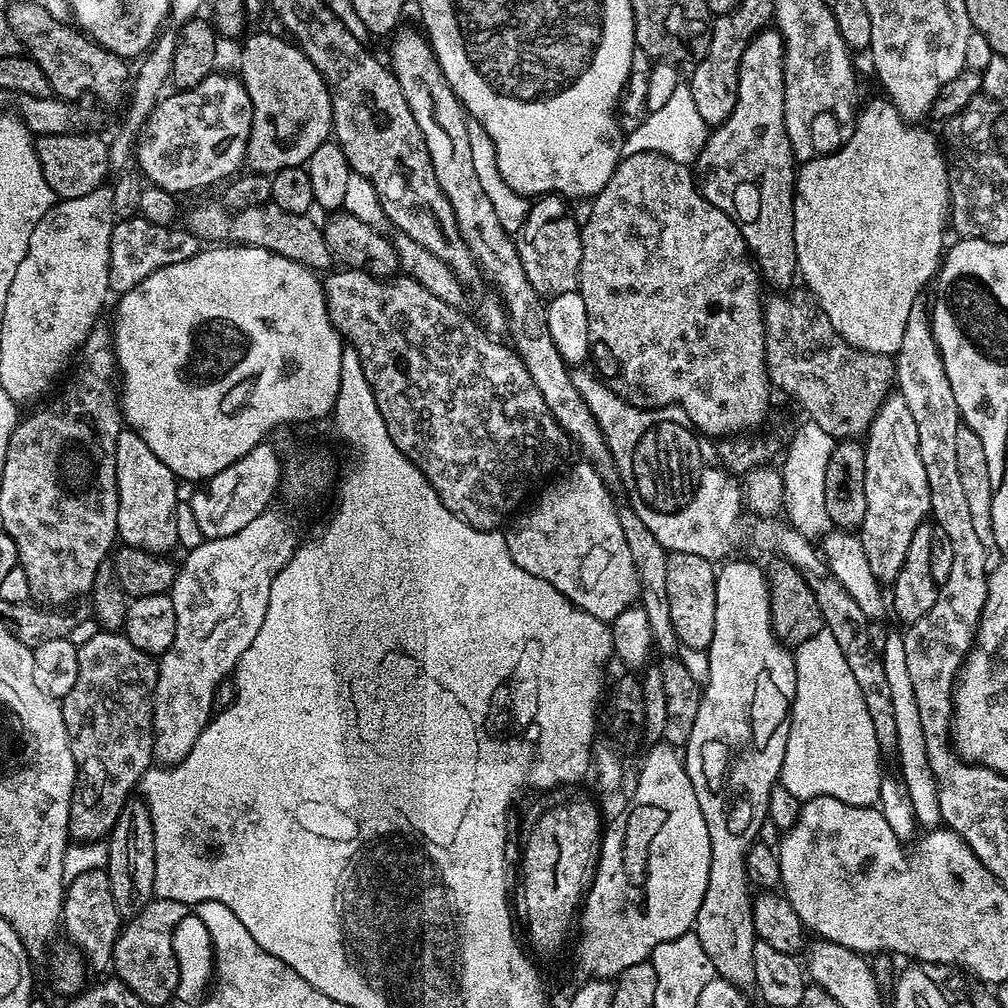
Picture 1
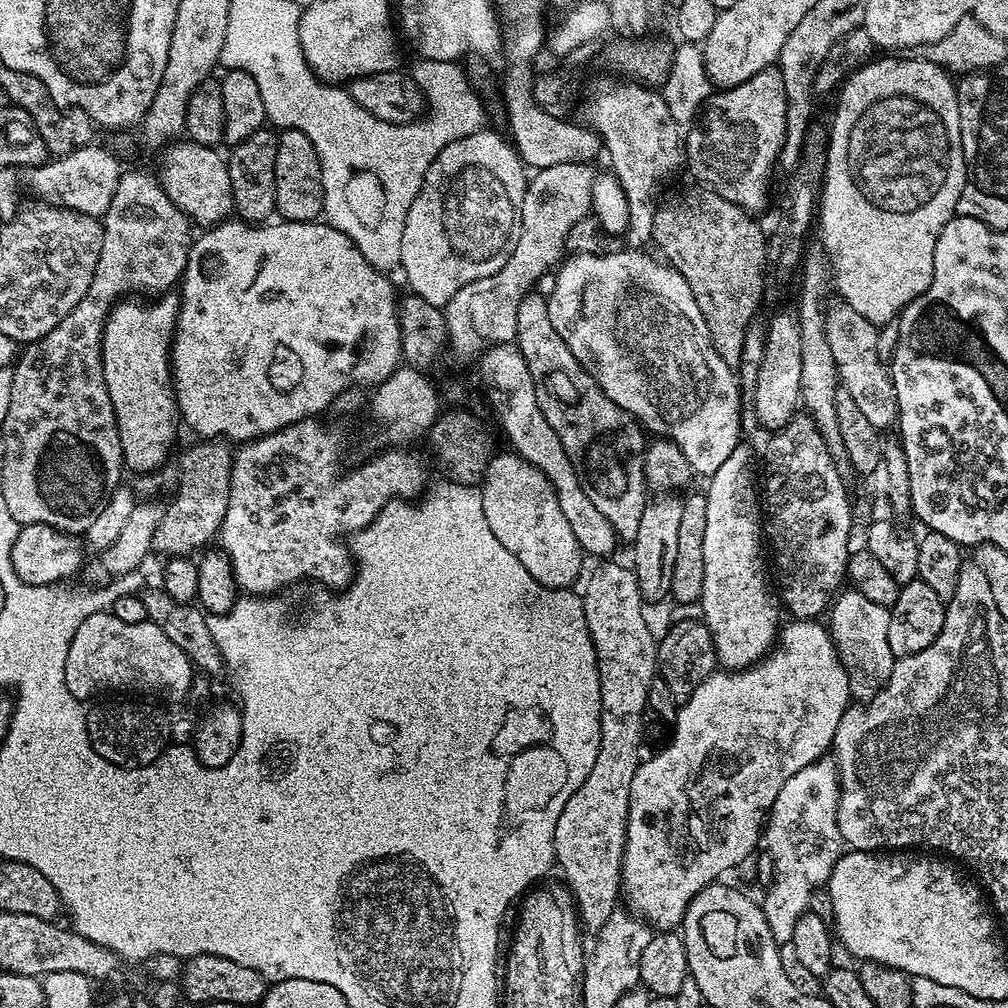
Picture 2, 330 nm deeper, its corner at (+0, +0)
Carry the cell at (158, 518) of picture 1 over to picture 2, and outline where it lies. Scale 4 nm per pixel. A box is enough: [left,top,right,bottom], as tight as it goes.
[102,290,180,474]

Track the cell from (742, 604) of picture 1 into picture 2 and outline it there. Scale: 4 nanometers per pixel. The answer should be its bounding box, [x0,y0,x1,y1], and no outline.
[698,446,782,670]

